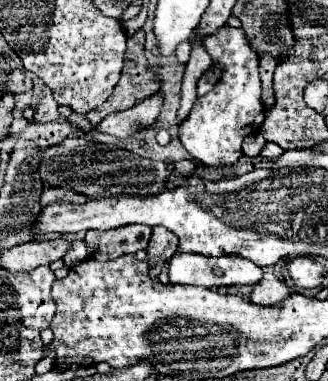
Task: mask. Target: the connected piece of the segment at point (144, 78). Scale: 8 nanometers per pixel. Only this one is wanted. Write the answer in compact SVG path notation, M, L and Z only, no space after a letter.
M140 30L138 34L128 38L128 50L126 50L122 78L118 86L100 108L90 110L86 114L86 120L90 124L98 124L104 116L112 112L128 110L136 106L144 98L152 96L158 88L160 88L160 78L150 72L150 64L144 54L144 32Z

